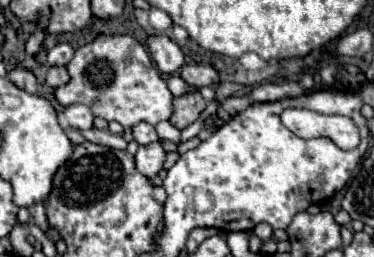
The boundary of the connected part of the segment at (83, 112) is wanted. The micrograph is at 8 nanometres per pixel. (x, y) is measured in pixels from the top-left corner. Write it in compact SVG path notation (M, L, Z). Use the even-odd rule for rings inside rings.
M68 105L68 107L64 107L64 115L66 115L70 127L74 127L74 129L92 129L94 115L86 105Z

